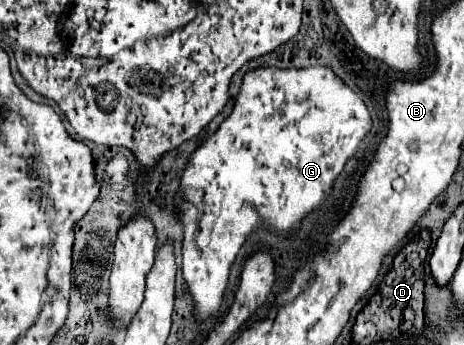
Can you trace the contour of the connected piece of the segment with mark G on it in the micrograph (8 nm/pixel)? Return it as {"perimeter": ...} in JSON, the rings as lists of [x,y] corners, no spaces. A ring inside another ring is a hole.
{"perimeter":[[[321,65],[321,67],[307,67],[307,69],[255,69],[255,71],[249,71],[243,77],[241,93],[237,97],[233,113],[219,125],[219,129],[215,131],[213,137],[209,137],[201,147],[195,149],[195,153],[189,159],[189,165],[187,165],[183,177],[181,177],[181,195],[185,195],[187,199],[175,199],[175,203],[181,207],[181,223],[183,223],[183,231],[185,231],[185,237],[183,237],[183,277],[185,277],[189,291],[195,299],[195,311],[193,313],[195,313],[197,319],[205,319],[219,309],[225,287],[227,287],[229,269],[231,269],[235,255],[241,249],[245,237],[253,229],[257,229],[261,223],[267,223],[279,235],[289,237],[299,227],[301,219],[307,213],[311,213],[313,209],[317,209],[325,201],[325,197],[331,193],[335,177],[343,171],[347,159],[355,155],[361,139],[369,133],[369,129],[371,129],[371,117],[369,117],[365,103],[329,67]]]}

